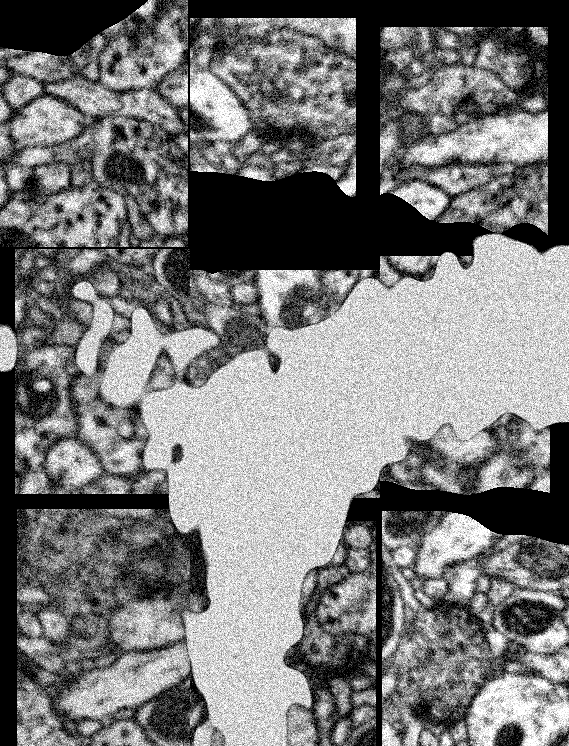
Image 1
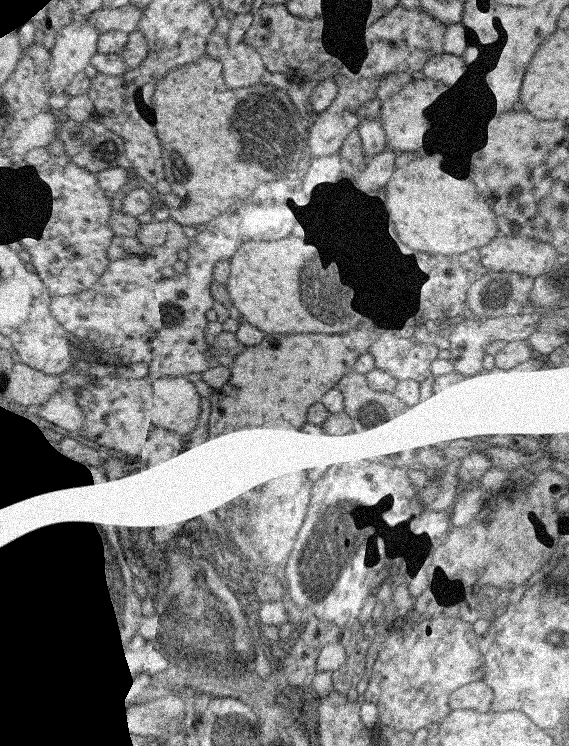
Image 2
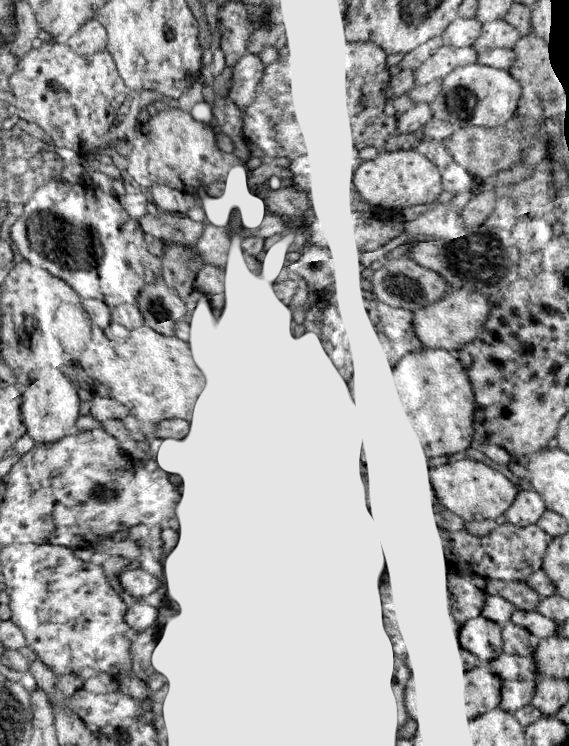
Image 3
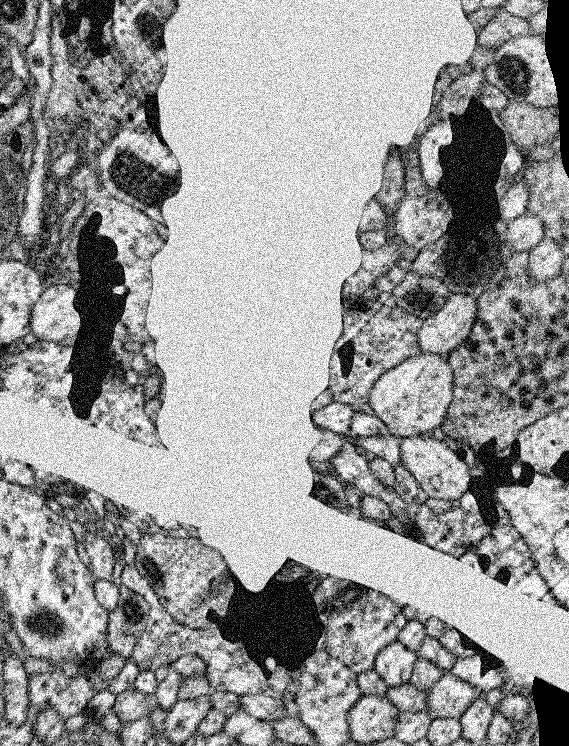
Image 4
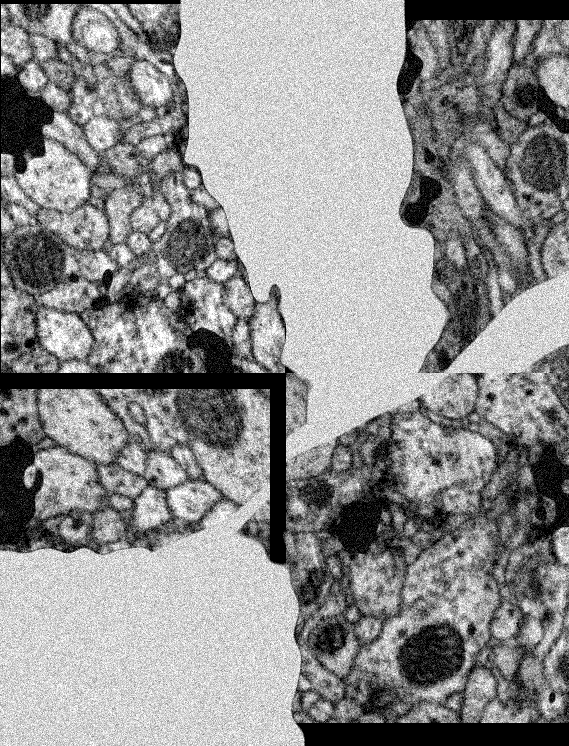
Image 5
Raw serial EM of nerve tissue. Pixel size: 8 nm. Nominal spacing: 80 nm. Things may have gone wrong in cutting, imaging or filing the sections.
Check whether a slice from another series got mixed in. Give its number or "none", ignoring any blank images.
1

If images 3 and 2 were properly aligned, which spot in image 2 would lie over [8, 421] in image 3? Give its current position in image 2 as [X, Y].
[142, 393]

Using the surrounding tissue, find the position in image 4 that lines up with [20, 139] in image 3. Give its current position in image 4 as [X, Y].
[108, 64]

